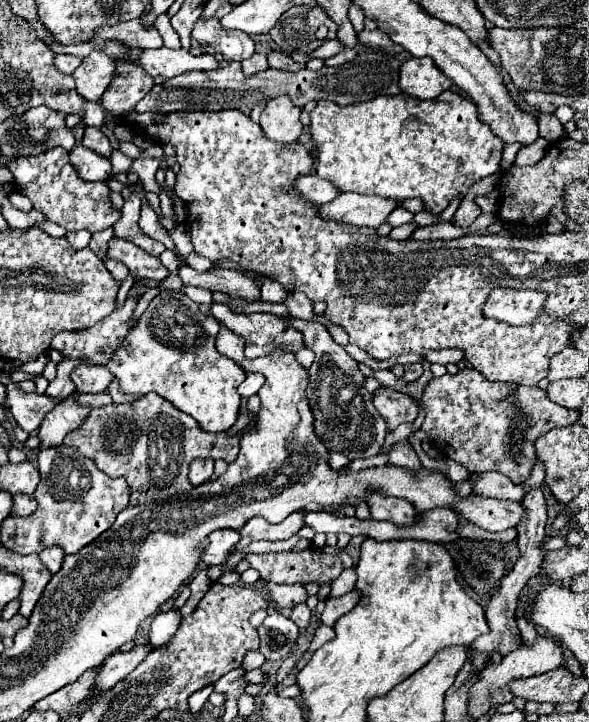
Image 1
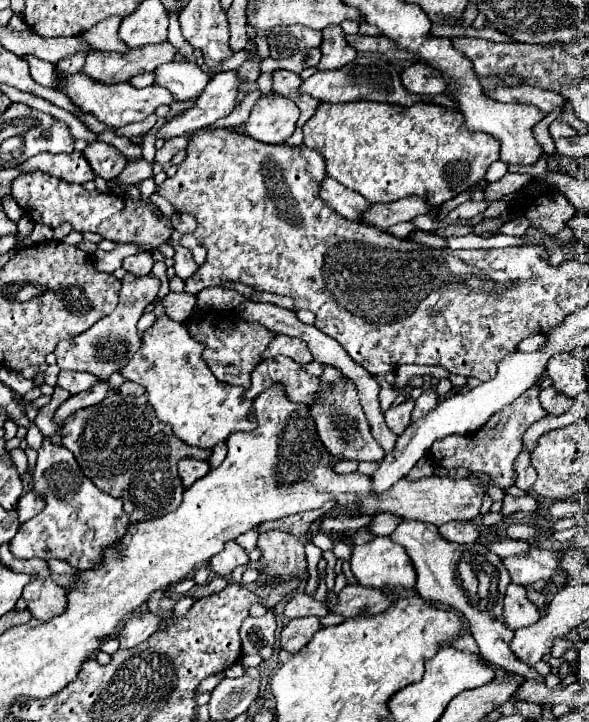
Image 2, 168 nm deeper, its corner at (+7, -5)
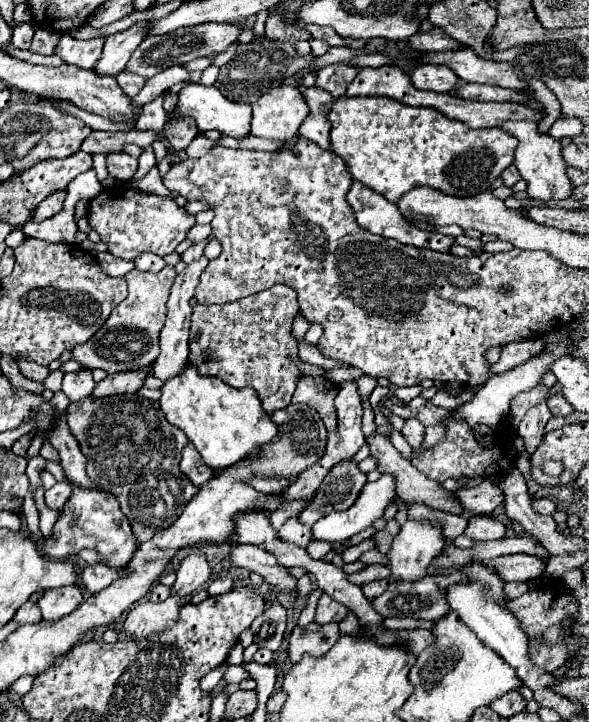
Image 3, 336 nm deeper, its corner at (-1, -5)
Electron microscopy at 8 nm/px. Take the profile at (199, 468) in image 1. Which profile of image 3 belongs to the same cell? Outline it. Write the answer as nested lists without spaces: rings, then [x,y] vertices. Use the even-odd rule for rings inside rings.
[[[188,444],[182,452],[182,460],[180,460],[180,470],[190,478],[190,482],[200,488],[202,484],[208,482],[208,478],[214,476],[214,470],[208,468],[204,464],[204,460],[200,460],[200,454],[196,452],[196,448],[192,448],[192,444]]]

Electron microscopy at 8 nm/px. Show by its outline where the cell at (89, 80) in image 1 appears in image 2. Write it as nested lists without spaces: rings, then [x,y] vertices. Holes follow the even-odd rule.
[[[168,40],[160,44],[132,48],[126,54],[90,52],[82,72],[104,84],[120,84],[128,82],[136,74],[154,72],[160,64],[172,62],[176,54],[178,50]]]

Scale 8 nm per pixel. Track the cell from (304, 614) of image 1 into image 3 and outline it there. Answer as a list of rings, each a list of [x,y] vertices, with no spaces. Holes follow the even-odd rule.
[[[310,622],[304,628],[296,626],[288,636],[288,656],[292,662],[298,662],[304,652],[312,656],[322,656],[324,652],[328,652],[328,648],[332,648],[338,636],[340,630],[336,622],[328,622],[328,624]]]

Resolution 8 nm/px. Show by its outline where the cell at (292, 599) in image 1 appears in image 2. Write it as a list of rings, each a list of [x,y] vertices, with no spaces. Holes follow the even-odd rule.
[[[292,594],[290,600],[286,602],[284,614],[288,618],[302,618],[302,616],[328,616],[328,604],[318,602],[308,594]]]

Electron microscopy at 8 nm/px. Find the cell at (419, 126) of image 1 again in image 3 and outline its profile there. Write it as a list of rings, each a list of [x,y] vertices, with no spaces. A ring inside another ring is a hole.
[[[358,96],[358,98],[336,98],[328,116],[332,122],[330,150],[338,154],[352,174],[354,180],[382,194],[390,202],[398,202],[406,192],[416,186],[430,186],[452,196],[474,196],[490,190],[492,182],[508,168],[514,160],[516,138],[502,128],[468,128],[466,124],[444,116],[436,108],[412,108],[392,98],[380,96]]]

